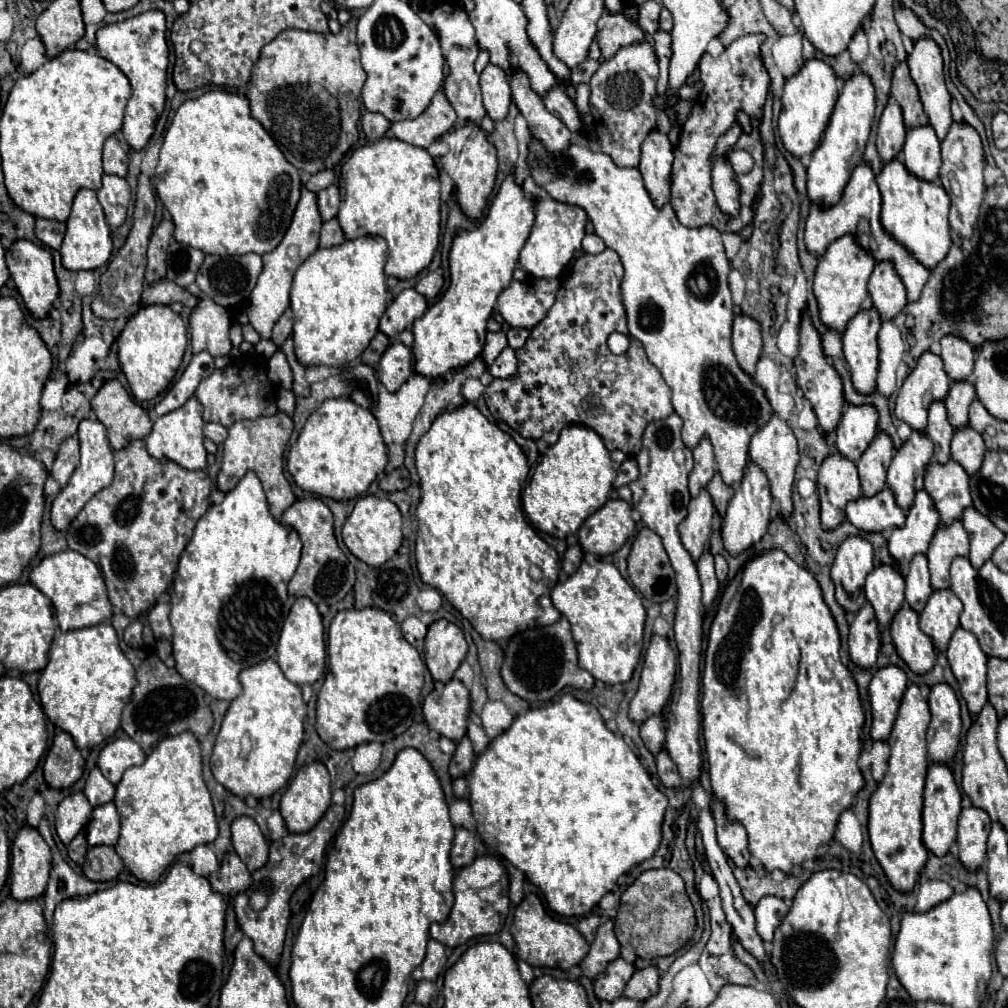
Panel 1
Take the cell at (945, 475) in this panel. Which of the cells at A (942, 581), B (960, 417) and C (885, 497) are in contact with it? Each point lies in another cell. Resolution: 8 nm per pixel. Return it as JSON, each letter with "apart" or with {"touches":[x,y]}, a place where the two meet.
{"A":{"touches":[951,522]},"B":"apart","C":"apart"}

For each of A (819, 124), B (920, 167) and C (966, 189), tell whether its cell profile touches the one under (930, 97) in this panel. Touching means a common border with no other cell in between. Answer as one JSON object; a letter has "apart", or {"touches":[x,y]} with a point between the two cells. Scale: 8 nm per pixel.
{"A":"apart","B":{"touches":[935,131]},"C":{"touches":[947,131]}}

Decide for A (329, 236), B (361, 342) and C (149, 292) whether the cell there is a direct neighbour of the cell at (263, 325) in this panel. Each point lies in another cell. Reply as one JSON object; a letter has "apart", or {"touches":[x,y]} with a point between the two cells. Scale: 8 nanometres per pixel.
{"A":{"touches":[319,234]},"B":{"touches":[295,272]},"C":"apart"}

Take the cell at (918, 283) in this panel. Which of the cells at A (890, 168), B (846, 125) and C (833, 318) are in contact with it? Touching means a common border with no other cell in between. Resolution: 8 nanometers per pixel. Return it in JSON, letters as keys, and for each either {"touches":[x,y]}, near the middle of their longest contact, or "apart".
{"A":{"touches":[891,234]},"B":{"touches":[841,192]},"C":{"touches":[856,242]}}

